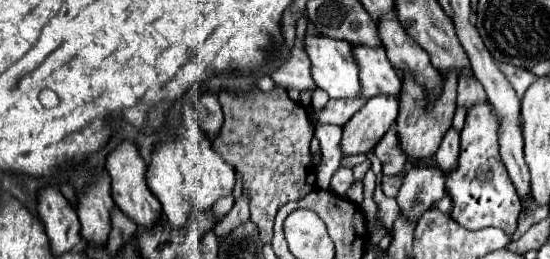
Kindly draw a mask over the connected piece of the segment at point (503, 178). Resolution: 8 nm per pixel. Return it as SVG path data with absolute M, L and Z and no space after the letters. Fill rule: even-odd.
M479 102L467 110L465 126L461 130L461 154L457 160L457 168L447 172L445 176L445 192L453 200L451 218L467 228L481 230L487 226L495 226L505 230L511 236L517 228L517 218L521 214L521 202L515 194L515 186L511 186L511 178L507 168L499 158L499 116L491 104Z

